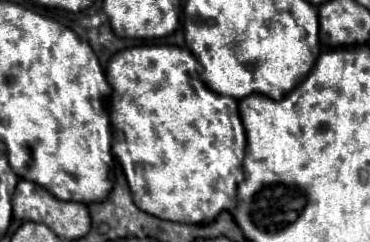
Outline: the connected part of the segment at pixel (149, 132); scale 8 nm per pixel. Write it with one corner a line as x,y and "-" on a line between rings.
149,44
119,50
107,64
107,82
113,88
105,100
105,110
113,126
112,153
128,182
133,202
139,210
161,220
183,224
213,222
223,210
233,212
237,204
237,184
244,180
242,162
246,134
238,101
219,96
201,80
191,76
199,63
189,50
177,46

